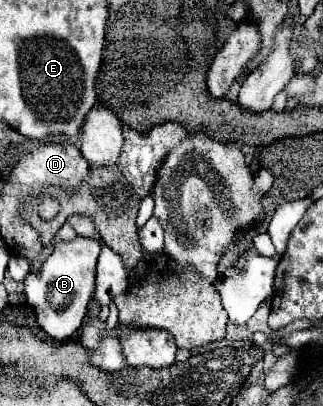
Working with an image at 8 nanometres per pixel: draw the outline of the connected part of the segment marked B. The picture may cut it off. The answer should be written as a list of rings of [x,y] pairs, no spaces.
[[[75,237],[73,241],[61,241],[55,245],[53,253],[41,265],[39,271],[31,271],[25,277],[25,297],[37,313],[37,321],[43,331],[63,341],[71,337],[87,313],[87,305],[95,295],[95,267],[99,257],[99,241],[87,237]]]

